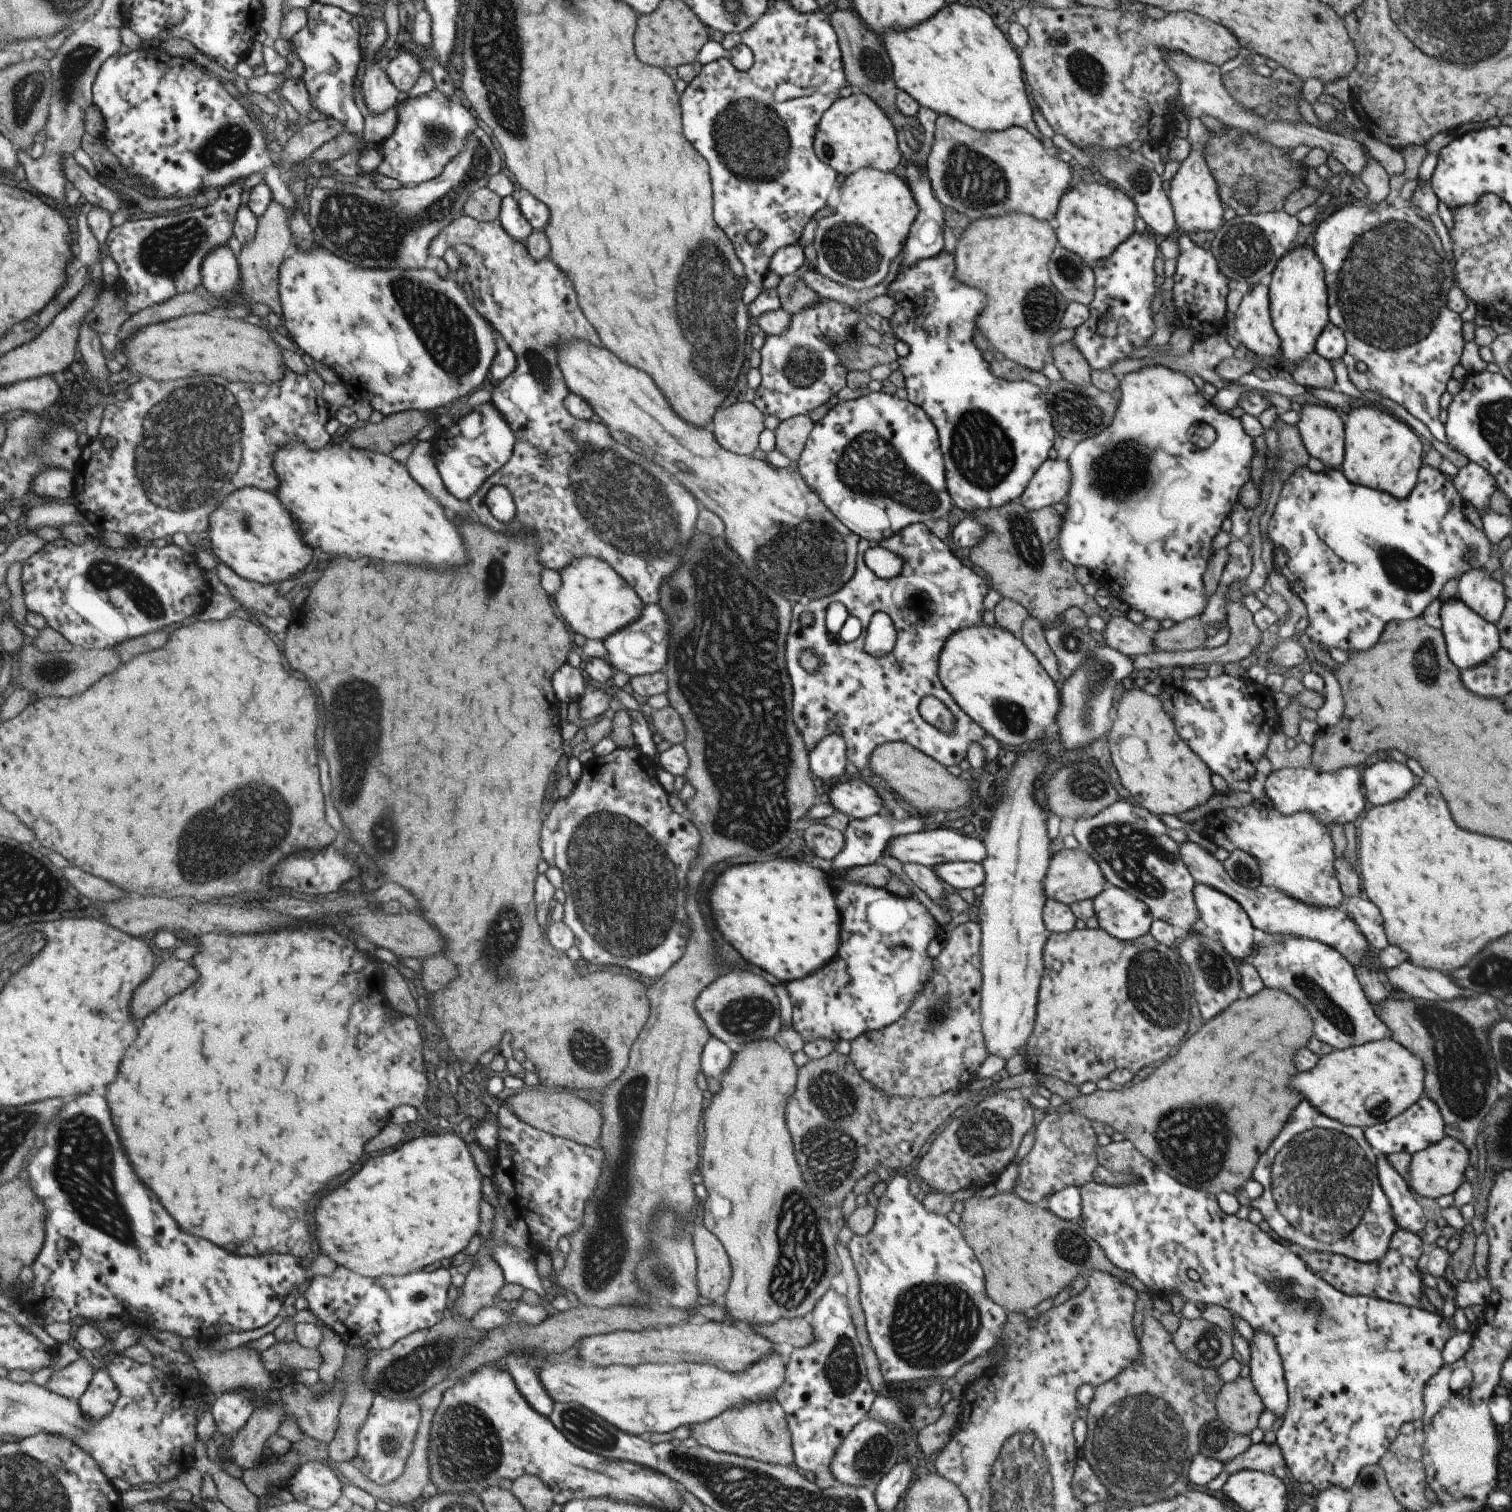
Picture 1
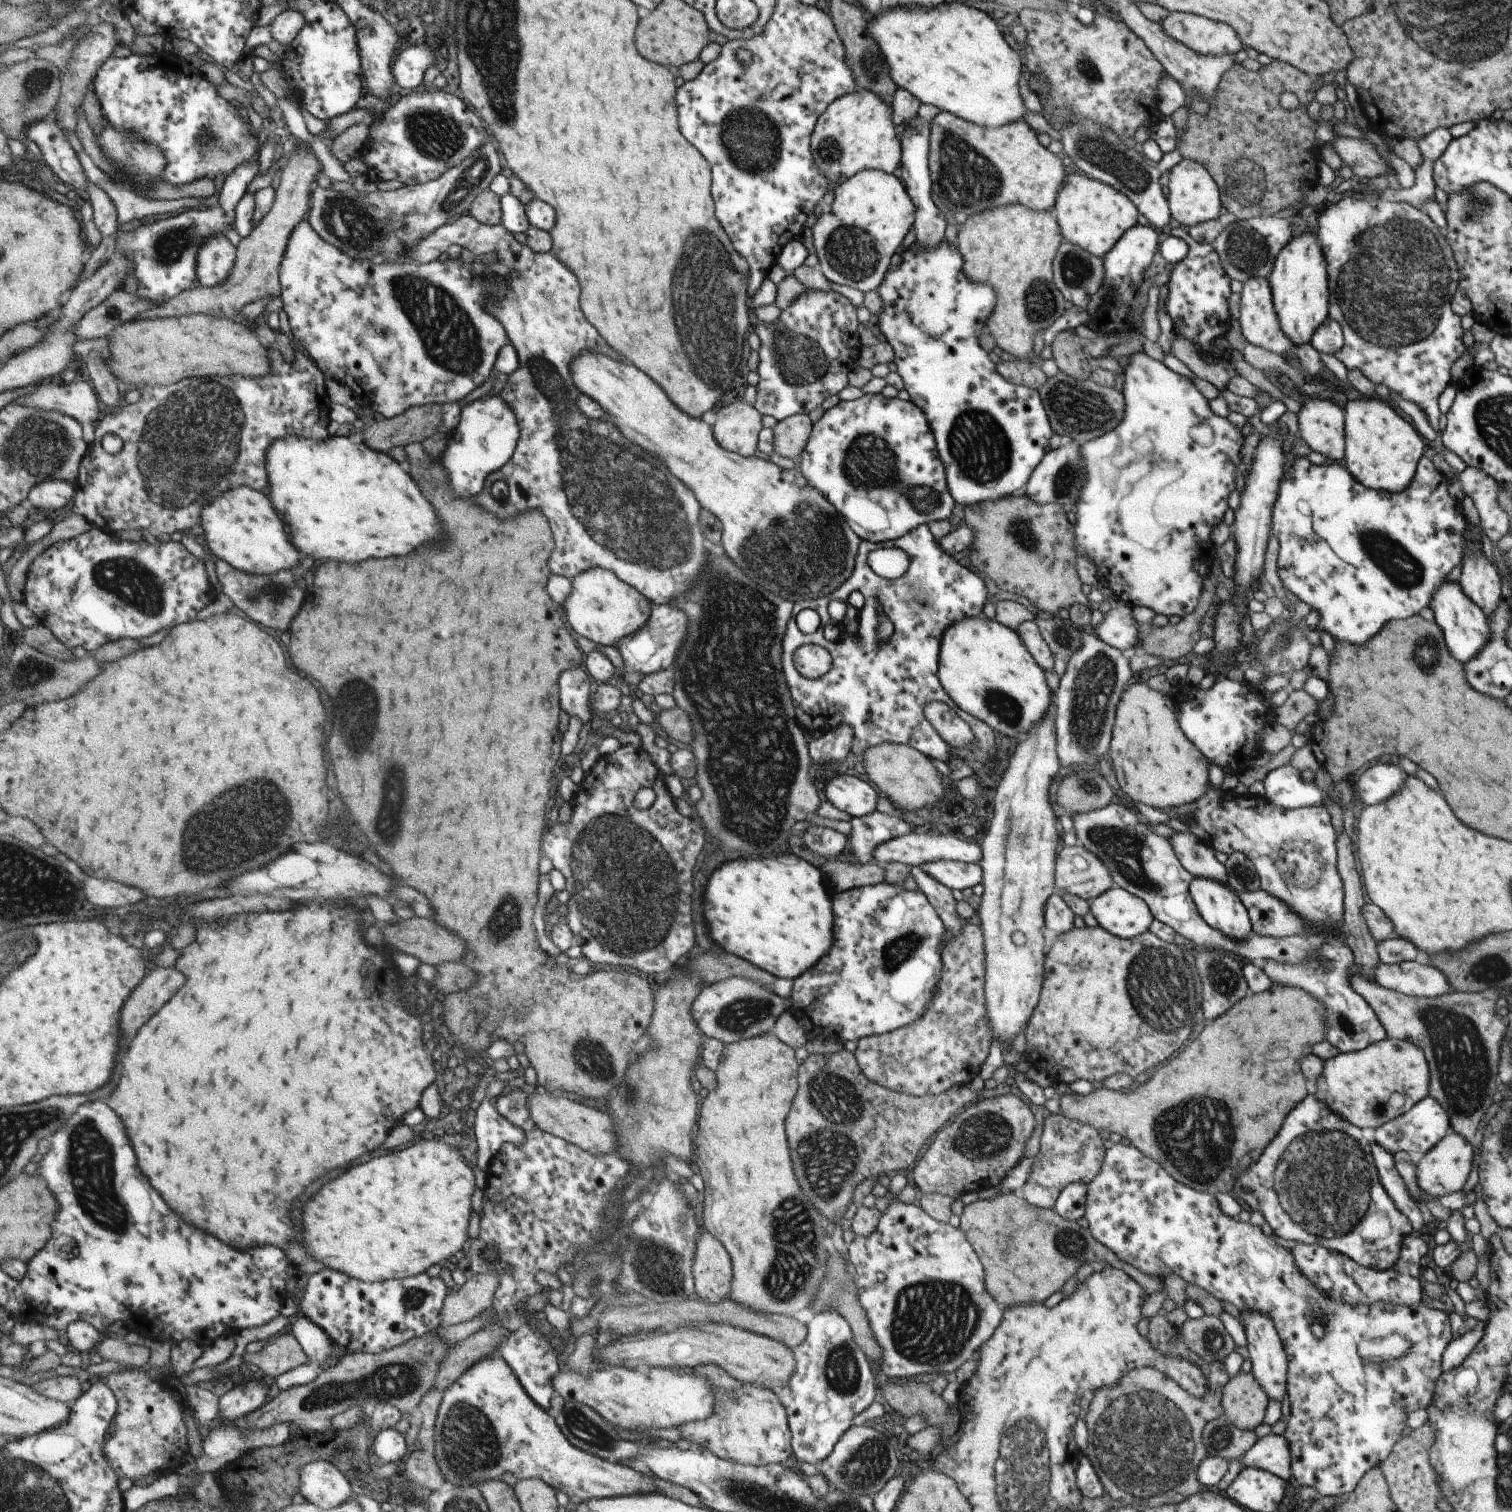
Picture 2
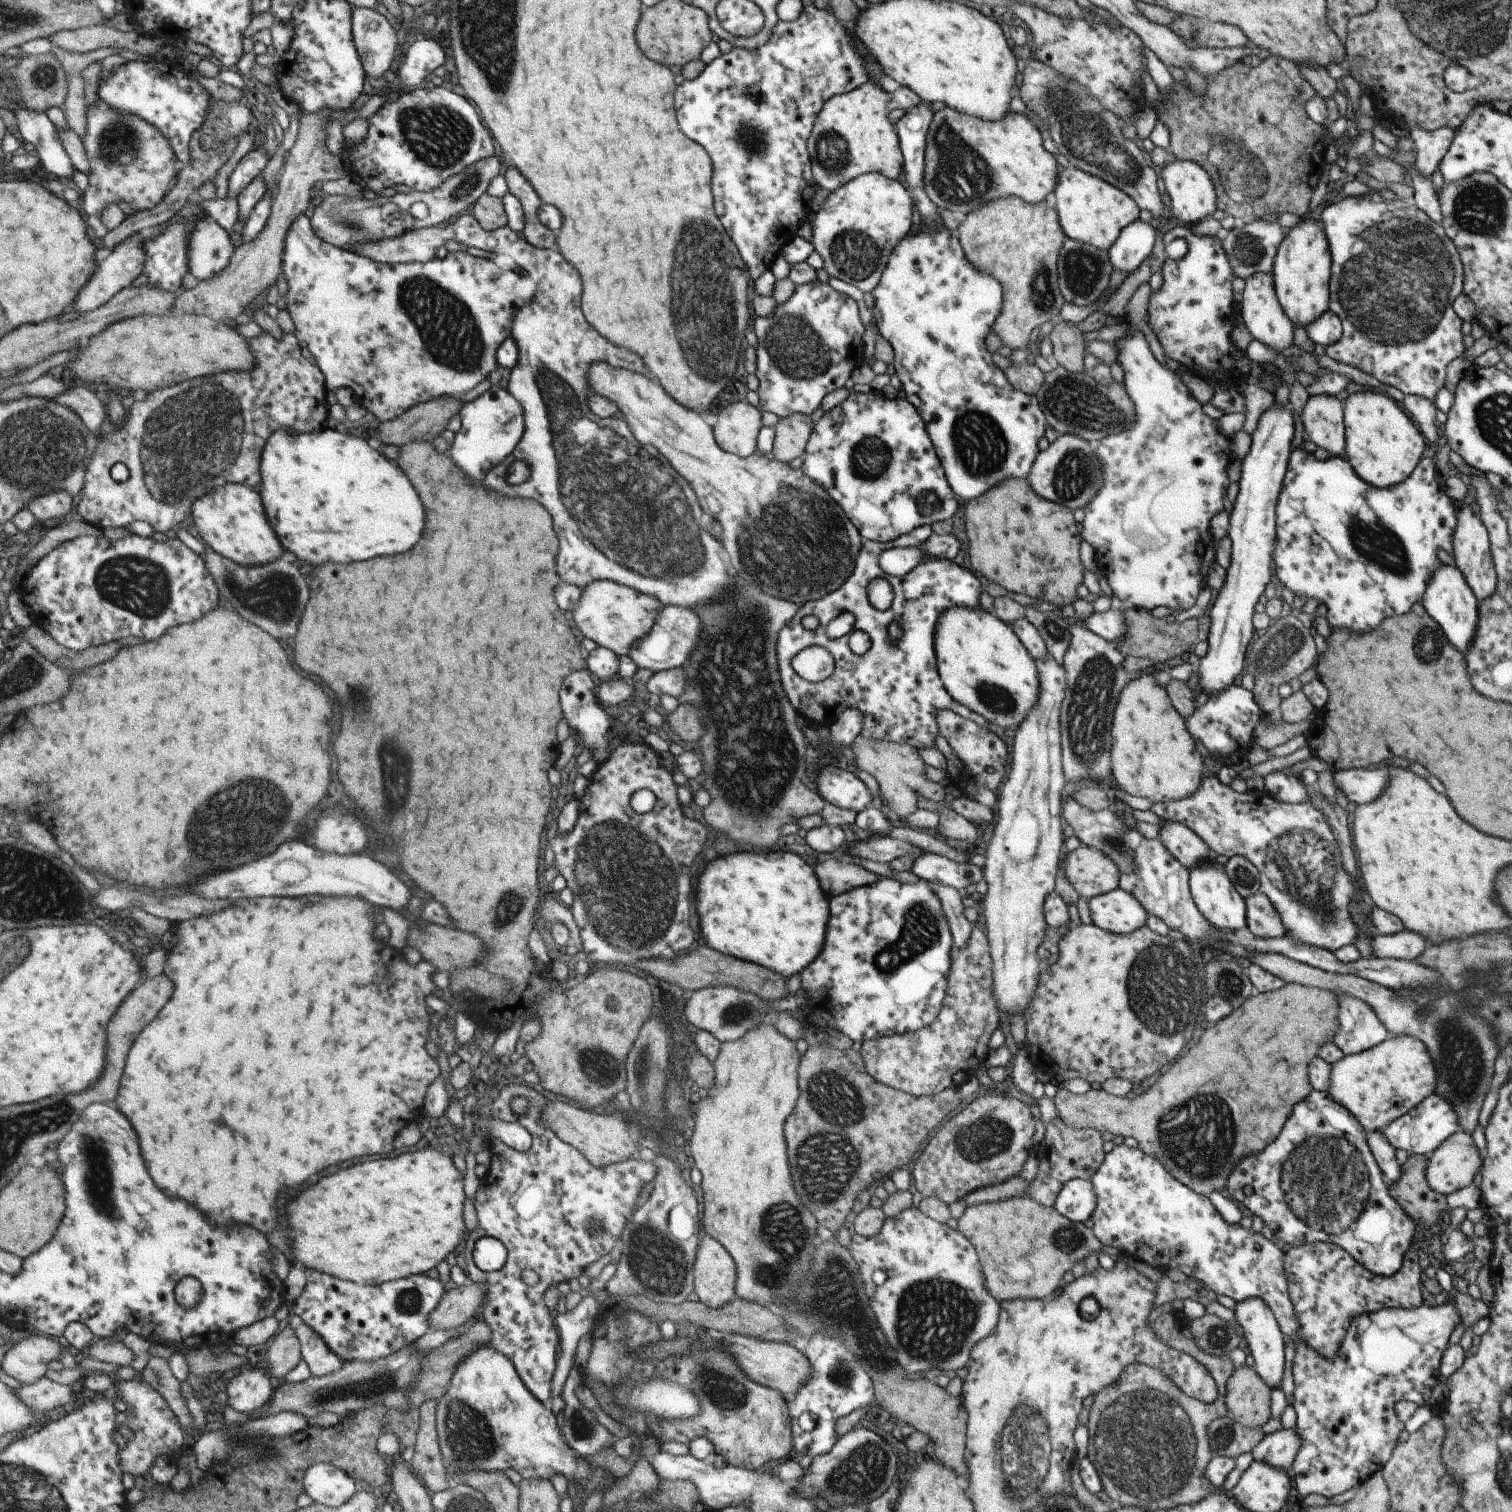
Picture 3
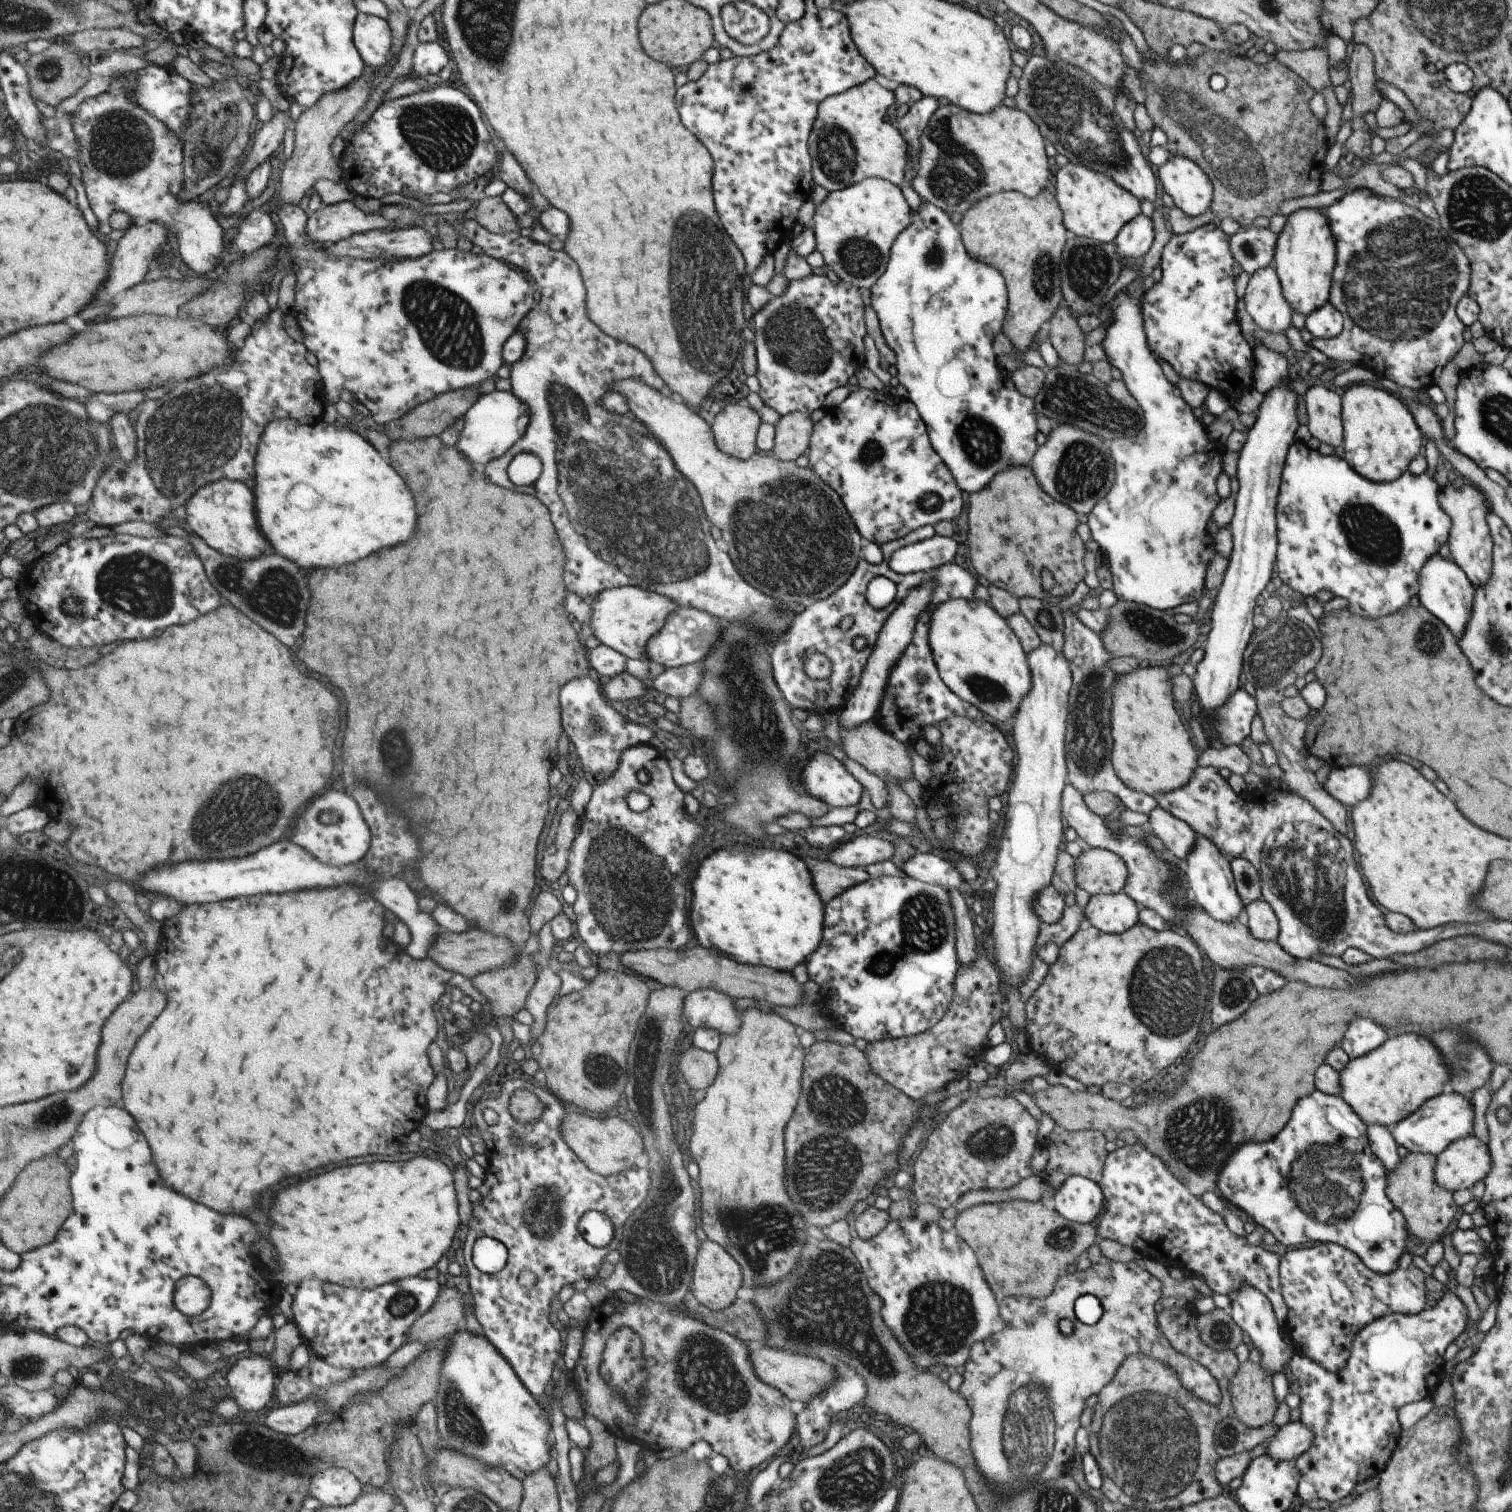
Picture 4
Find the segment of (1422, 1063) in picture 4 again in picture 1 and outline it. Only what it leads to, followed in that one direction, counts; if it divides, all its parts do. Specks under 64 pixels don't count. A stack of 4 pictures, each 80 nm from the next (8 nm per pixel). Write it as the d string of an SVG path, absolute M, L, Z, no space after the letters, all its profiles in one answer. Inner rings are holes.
M1391 1038L1358 1047L1333 1049L1316 1065L1293 1078L1293 1088L1323 1116L1350 1127L1367 1128L1387 1122L1409 1108L1424 1092L1424 1066L1419 1057Z

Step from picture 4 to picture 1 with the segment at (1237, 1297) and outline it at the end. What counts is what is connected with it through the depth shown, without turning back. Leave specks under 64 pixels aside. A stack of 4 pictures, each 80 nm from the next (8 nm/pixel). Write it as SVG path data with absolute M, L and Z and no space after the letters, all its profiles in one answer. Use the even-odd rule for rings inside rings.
M1253 1331L1248 1342L1249 1378L1265 1409L1273 1411L1276 1418L1284 1414L1288 1403L1282 1360L1274 1338L1265 1331Z

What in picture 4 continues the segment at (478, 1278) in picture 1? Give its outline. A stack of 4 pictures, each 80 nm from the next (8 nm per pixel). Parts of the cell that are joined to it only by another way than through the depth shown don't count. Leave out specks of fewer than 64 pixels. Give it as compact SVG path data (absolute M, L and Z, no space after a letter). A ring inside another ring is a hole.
M455 1287L444 1288L434 1307L414 1324L409 1343L435 1342L461 1330L467 1316L463 1296Z

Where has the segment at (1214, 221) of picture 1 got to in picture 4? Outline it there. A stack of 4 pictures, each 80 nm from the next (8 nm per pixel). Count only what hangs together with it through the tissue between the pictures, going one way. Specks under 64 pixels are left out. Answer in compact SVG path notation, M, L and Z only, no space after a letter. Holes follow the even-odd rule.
M1169 155L1156 171L1164 192L1185 215L1196 217L1210 208L1212 184L1192 160L1181 155Z

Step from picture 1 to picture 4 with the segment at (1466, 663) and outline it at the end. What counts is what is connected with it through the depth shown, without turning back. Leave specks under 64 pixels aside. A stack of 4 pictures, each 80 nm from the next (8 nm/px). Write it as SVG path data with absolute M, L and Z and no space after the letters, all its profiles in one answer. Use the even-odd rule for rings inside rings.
M1435 553L1422 564L1418 572L1417 598L1421 606L1439 619L1455 638L1462 635L1466 622L1470 618L1474 588L1465 573L1451 560Z

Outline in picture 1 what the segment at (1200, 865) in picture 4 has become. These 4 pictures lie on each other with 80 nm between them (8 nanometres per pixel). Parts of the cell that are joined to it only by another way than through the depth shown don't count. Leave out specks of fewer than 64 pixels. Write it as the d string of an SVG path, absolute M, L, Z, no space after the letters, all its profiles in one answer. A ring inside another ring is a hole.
M1195 883L1192 890L1194 905L1198 914L1199 923L1218 934L1218 940L1223 948L1232 956L1237 964L1248 961L1253 952L1253 927L1246 912L1230 896L1219 889L1211 888L1206 884Z

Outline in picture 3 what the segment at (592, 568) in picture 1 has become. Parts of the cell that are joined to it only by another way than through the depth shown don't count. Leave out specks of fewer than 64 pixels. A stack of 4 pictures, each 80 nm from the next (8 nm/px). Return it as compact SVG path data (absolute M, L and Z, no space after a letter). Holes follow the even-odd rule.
M598 580L579 590L580 599L571 608L579 632L597 645L611 649L616 655L627 656L630 646L650 631L659 611L665 606L655 597L614 581Z

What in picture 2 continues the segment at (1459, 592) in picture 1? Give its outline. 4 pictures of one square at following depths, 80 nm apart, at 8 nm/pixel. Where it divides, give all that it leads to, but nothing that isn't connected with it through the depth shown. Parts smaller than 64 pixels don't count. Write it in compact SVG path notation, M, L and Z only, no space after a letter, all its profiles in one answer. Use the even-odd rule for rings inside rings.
M1466 522L1466 539L1460 560L1460 576L1458 583L1461 590L1487 616L1498 607L1500 592L1500 576L1494 564L1489 563L1481 551L1482 530Z

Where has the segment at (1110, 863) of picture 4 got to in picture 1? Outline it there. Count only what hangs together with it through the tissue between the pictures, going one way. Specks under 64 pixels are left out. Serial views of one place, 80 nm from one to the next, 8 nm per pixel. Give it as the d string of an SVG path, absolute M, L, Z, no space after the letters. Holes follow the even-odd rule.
M1063 847L1050 858L1042 887L1047 899L1055 899L1069 906L1072 902L1083 899L1092 899L1097 896L1107 882L1103 879L1099 865L1084 853L1079 847L1067 849Z

